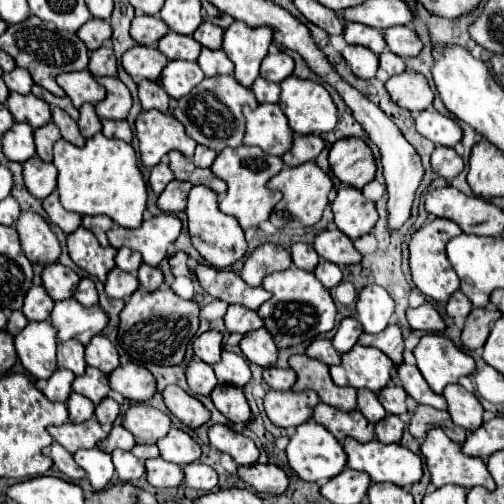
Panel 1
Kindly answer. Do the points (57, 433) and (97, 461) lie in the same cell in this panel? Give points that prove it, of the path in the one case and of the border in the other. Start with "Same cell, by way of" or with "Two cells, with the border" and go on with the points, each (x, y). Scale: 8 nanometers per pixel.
Two cells, with the border (74, 454), (77, 451), (80, 451), (81, 449), (88, 449), (97, 446)

